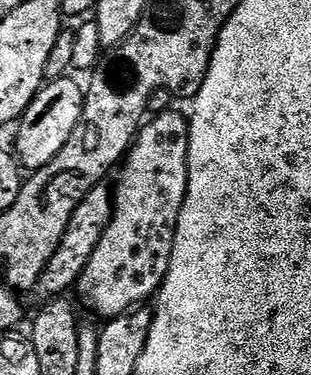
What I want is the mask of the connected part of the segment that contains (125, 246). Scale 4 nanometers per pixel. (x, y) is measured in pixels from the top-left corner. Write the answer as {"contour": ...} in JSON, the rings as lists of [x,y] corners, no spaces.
{"contour":[[[175,109],[164,111],[163,114],[158,114],[149,117],[147,121],[140,127],[140,133],[136,136],[136,141],[132,147],[128,149],[127,154],[122,159],[122,165],[119,167],[118,175],[120,174],[120,183],[115,183],[114,197],[112,200],[112,219],[107,228],[102,232],[102,236],[98,240],[98,248],[94,248],[94,256],[90,256],[90,264],[86,264],[86,268],[82,272],[78,283],[78,291],[82,297],[88,301],[88,306],[97,314],[95,317],[100,320],[111,320],[118,317],[119,314],[127,314],[133,308],[139,307],[141,304],[153,297],[159,291],[160,285],[164,283],[166,272],[170,268],[170,256],[174,252],[174,236],[176,235],[176,225],[178,224],[178,216],[182,212],[182,204],[184,197],[188,191],[188,124],[189,119],[184,118],[180,114],[176,114]]]}

